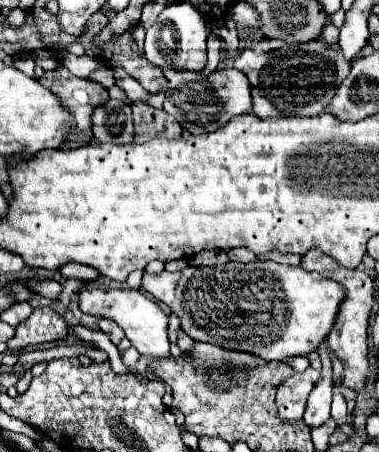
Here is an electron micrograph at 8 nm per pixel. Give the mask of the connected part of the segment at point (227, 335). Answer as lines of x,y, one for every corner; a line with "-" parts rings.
228,261
226,265
214,265
214,267
184,267
178,273
162,271
158,275
144,273
142,277
142,289
154,295
158,301
166,303
182,323
182,329
194,339
204,341
236,351
248,351
252,355
260,355
268,361
282,361
286,357
296,355
308,355
312,351
318,351
322,359
322,377
316,381
312,393
308,395
304,421
310,427
318,427
330,419
330,403
332,403
332,361
326,351
326,337
334,327
340,303
344,301
344,287
332,279
322,277
320,273
308,273
302,267
290,267
280,265
274,261
254,261
254,263
236,263

